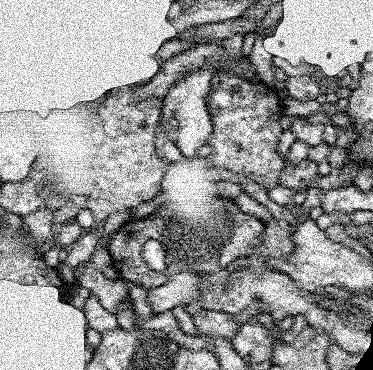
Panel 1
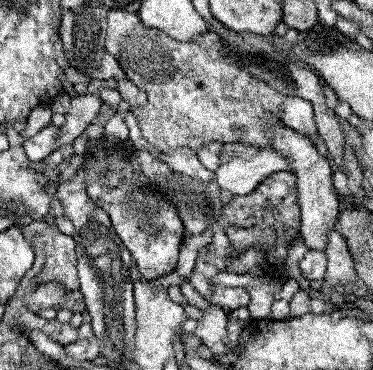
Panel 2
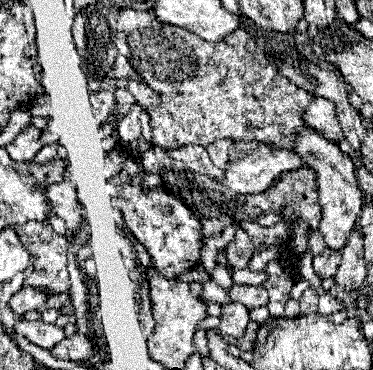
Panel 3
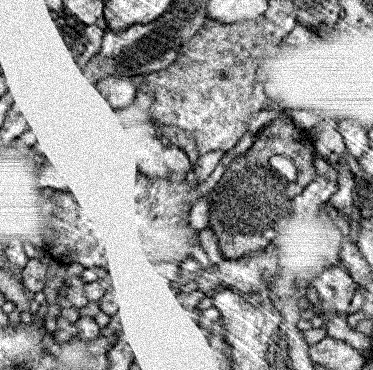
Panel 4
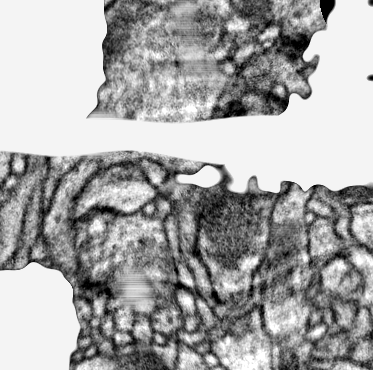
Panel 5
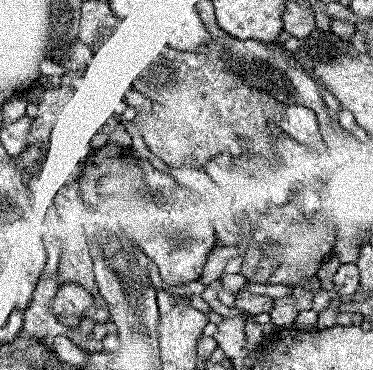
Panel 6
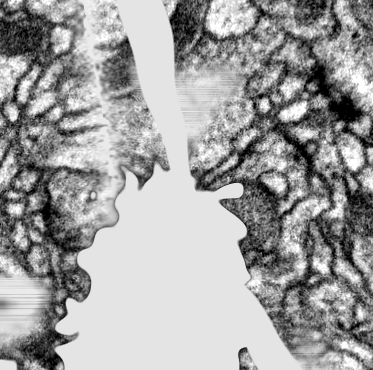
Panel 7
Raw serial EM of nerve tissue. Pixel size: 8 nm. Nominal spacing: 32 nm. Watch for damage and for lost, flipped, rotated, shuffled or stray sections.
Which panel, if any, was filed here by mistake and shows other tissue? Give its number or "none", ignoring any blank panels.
none

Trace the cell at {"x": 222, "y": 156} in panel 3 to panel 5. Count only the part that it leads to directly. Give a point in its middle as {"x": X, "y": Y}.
{"x": 155, "y": 174}

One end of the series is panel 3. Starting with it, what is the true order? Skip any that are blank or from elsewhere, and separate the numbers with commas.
3, 2, 6, 5, 1, 4, 7

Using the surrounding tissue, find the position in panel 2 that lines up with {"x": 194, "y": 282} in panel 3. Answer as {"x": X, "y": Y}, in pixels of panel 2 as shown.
{"x": 172, "y": 285}

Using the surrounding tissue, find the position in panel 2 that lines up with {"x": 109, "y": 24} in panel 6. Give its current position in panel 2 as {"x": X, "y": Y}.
{"x": 137, "y": 34}

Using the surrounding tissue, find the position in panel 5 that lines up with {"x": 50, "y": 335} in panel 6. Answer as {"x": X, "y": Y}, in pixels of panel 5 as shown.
{"x": 372, "y": 307}

